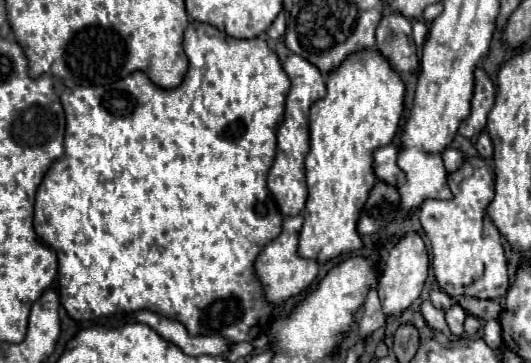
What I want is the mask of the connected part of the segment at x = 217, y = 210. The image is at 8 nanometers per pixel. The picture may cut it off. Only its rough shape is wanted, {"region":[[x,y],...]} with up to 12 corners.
{"region":[[184,31],[64,89],[34,231],[72,319],[266,333],[290,79]]}

